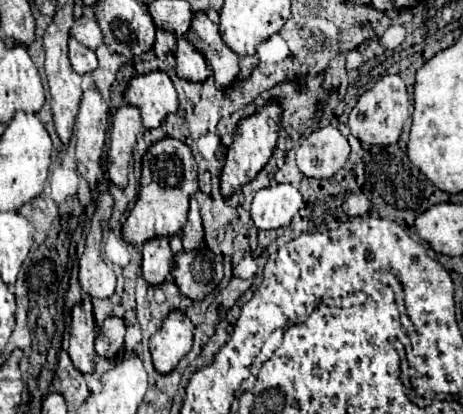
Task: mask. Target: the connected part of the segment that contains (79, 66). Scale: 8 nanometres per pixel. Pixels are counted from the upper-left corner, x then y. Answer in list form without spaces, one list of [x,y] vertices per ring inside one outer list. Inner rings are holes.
[[[74,38],[68,40],[68,56],[70,56],[70,62],[72,62],[72,68],[78,72],[78,74],[88,74],[92,70],[98,68],[98,60],[96,60],[96,54],[82,46],[80,42],[76,42]]]

